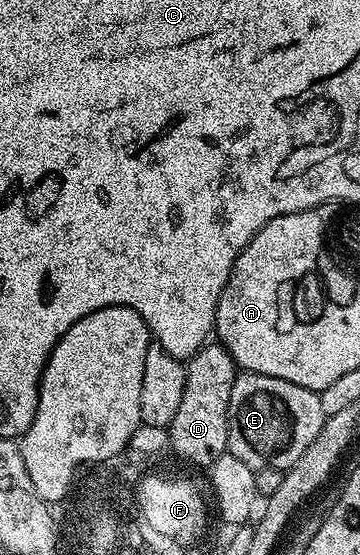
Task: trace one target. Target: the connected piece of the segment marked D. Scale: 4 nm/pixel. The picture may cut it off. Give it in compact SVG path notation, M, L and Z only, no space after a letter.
M218 341L204 343L196 355L186 360L185 366L187 377L184 393L169 426L171 449L185 462L192 463L195 467L210 469L217 457L228 454L227 414L237 368L233 357Z

